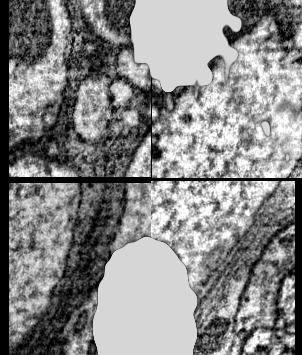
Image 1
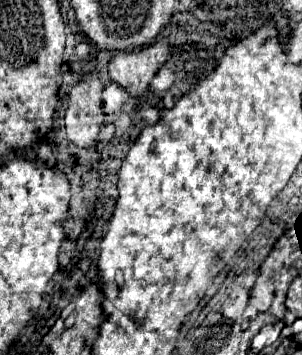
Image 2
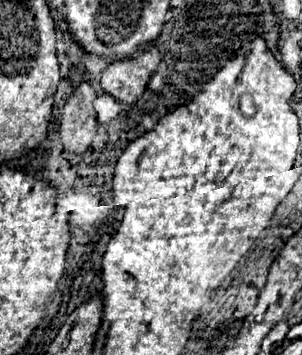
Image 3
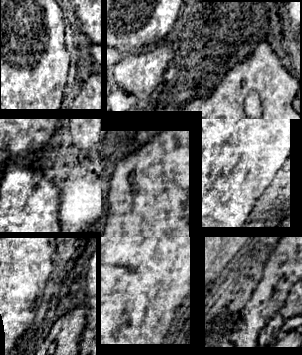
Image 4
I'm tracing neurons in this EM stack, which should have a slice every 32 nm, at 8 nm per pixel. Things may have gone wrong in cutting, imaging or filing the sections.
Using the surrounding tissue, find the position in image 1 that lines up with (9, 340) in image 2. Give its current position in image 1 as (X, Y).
(18, 345)

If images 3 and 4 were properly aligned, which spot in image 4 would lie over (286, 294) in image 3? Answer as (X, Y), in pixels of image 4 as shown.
(281, 286)

